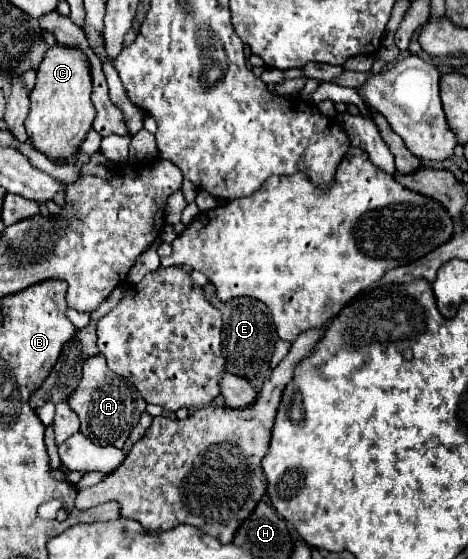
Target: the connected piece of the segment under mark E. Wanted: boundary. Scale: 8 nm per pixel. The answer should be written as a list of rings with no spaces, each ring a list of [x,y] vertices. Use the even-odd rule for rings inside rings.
[[[208,282],[204,286],[206,298],[210,302],[214,302],[214,306],[222,312],[224,316],[224,330],[222,330],[222,354],[226,358],[226,370],[238,376],[244,376],[248,380],[252,380],[256,386],[260,386],[268,374],[270,374],[270,364],[268,364],[268,356],[272,354],[274,342],[276,342],[276,334],[274,334],[274,326],[272,326],[272,316],[268,312],[268,308],[252,298],[236,298],[230,302],[222,302],[216,296],[214,286]]]

